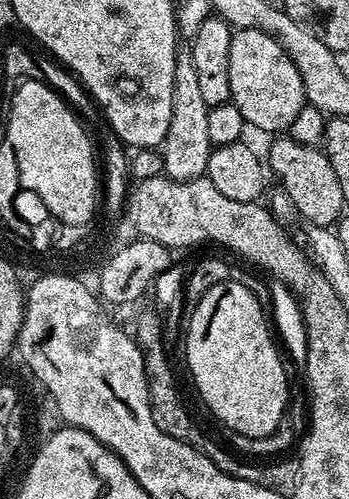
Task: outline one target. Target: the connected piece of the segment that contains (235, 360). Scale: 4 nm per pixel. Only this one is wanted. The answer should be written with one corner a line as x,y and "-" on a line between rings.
231,278
229,280
220,282
219,285
212,286
212,288
208,290
206,294
204,294
203,298
200,299
199,305
195,308
195,313
188,317
188,323
185,325
184,328
184,364
187,364
187,366
190,367
190,376
192,379
194,379
195,386
198,387
198,396
200,399
203,400
204,403
206,403
207,410
210,411
211,414
214,415
215,418
218,419
224,427
231,428
231,433
233,433
234,436
247,436
248,438
264,438
265,436
272,435
273,432
279,431
279,429
283,427
282,415
284,415
286,412
286,368
284,365
282,365
282,360
280,357
278,357
278,352
280,354
279,345
276,343
275,337
272,335
272,328
271,325
268,323
267,313
265,311
264,313
262,313
261,302
258,301
256,297
254,297
253,290
250,289
248,285
241,284
241,282
237,280
237,278

